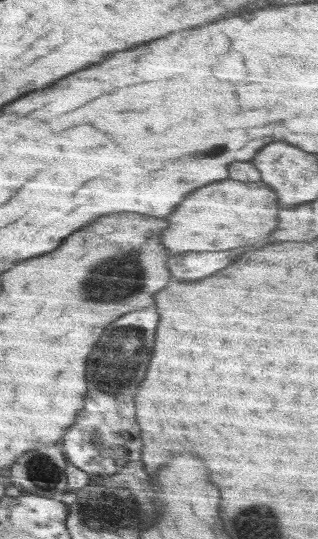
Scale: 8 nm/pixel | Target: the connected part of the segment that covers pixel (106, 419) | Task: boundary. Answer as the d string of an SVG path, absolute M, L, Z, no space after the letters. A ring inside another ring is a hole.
M150 306L144 310L128 312L104 328L104 334L96 342L86 362L88 392L84 398L84 408L78 411L76 420L60 440L67 466L74 466L96 479L118 474L122 472L122 464L140 460L142 442L134 418L134 396L152 358L156 324L158 314L156 308ZM110 446L126 446L130 448L130 454L126 458L114 460L108 456Z

